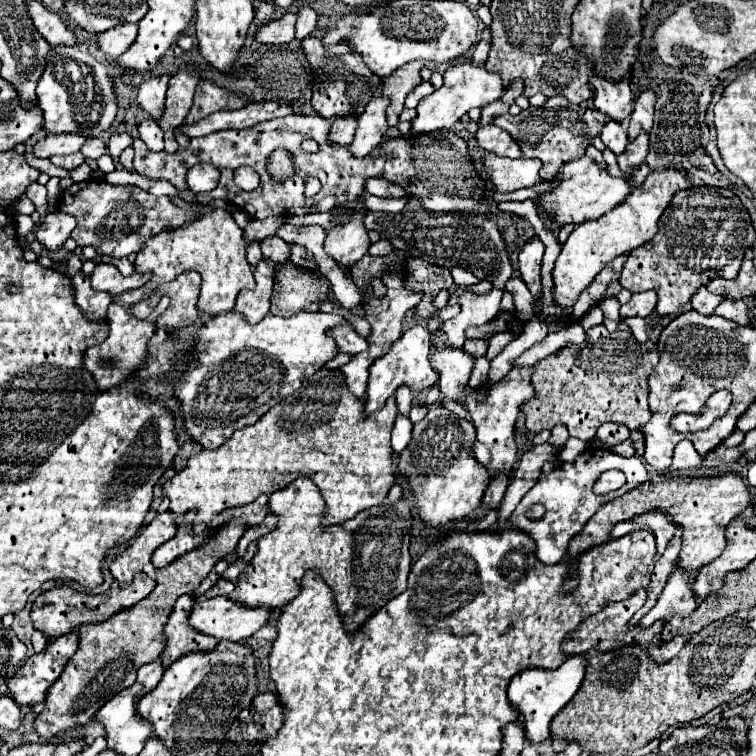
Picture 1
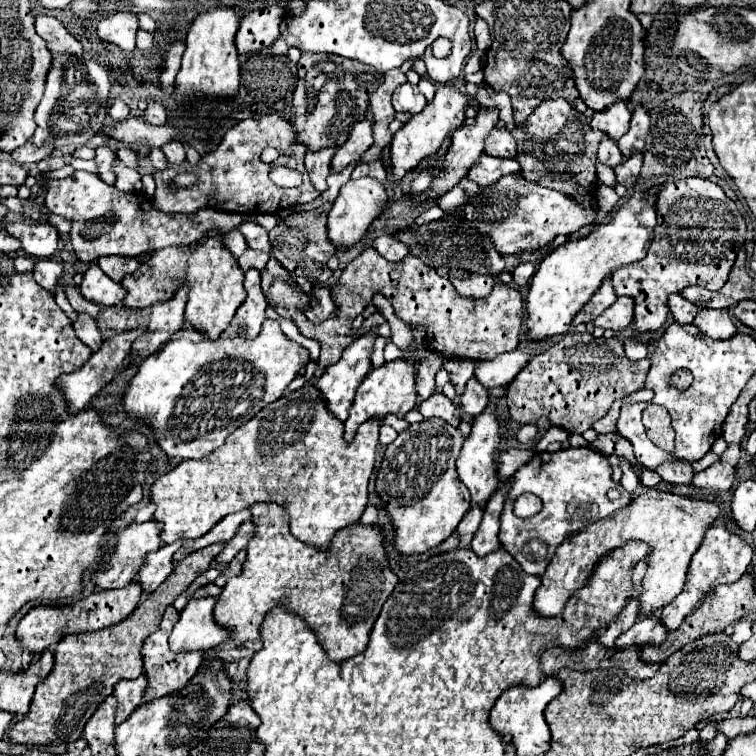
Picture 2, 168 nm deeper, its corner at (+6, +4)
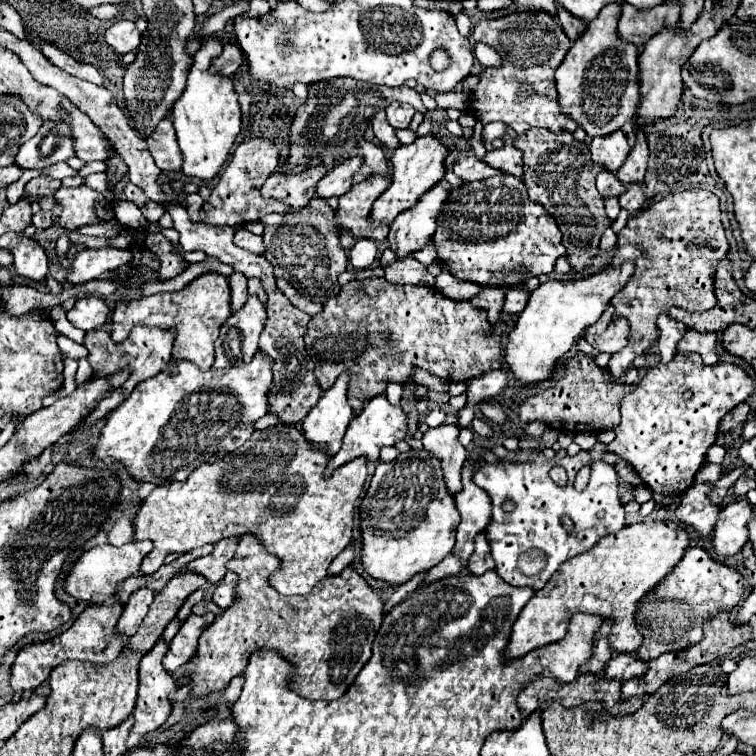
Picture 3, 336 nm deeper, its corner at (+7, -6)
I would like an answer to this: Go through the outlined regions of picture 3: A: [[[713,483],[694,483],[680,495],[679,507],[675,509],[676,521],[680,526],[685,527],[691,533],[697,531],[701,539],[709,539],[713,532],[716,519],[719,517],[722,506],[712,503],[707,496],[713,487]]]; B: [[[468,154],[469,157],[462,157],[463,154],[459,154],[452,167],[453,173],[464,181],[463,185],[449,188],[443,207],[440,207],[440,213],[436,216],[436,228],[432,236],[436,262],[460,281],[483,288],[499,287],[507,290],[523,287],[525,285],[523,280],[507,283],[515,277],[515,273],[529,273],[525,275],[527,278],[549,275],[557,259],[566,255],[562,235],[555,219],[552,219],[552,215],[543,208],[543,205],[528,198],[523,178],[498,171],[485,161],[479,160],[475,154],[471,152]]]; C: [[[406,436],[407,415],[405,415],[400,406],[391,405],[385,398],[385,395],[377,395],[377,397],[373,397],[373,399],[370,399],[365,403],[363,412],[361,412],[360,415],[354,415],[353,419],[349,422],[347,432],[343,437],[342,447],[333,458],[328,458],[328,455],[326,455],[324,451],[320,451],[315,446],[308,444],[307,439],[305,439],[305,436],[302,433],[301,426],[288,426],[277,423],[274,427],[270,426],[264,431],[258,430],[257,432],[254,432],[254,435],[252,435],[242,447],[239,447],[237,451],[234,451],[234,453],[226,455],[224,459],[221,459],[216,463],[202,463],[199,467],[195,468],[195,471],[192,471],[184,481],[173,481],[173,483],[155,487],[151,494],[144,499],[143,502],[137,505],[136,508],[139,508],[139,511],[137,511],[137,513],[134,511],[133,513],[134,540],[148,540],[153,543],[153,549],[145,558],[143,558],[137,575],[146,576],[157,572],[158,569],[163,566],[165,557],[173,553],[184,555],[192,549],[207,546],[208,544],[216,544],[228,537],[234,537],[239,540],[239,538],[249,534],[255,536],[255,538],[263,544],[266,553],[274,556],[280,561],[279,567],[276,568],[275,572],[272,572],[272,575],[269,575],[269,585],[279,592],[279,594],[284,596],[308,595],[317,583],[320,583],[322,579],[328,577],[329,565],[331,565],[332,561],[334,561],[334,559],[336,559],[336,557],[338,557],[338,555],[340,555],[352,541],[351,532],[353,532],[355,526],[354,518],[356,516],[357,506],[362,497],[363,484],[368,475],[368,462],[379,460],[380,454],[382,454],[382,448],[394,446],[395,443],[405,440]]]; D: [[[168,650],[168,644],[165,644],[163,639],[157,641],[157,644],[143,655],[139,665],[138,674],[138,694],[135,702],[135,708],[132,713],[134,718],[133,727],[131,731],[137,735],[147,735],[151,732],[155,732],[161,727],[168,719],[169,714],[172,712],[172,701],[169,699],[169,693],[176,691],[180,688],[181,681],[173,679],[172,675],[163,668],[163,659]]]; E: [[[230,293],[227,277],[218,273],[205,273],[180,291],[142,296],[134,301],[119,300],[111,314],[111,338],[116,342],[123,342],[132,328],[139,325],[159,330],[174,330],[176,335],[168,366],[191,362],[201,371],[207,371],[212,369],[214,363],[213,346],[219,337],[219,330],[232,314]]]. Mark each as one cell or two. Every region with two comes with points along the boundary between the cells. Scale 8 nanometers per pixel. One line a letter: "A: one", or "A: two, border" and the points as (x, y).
A: one
B: two, border (501, 172), (490, 177), (464, 182)
C: two, border (328, 458), (322, 470), (324, 477), (329, 477), (354, 458), (362, 457), (367, 462)
D: one
E: one

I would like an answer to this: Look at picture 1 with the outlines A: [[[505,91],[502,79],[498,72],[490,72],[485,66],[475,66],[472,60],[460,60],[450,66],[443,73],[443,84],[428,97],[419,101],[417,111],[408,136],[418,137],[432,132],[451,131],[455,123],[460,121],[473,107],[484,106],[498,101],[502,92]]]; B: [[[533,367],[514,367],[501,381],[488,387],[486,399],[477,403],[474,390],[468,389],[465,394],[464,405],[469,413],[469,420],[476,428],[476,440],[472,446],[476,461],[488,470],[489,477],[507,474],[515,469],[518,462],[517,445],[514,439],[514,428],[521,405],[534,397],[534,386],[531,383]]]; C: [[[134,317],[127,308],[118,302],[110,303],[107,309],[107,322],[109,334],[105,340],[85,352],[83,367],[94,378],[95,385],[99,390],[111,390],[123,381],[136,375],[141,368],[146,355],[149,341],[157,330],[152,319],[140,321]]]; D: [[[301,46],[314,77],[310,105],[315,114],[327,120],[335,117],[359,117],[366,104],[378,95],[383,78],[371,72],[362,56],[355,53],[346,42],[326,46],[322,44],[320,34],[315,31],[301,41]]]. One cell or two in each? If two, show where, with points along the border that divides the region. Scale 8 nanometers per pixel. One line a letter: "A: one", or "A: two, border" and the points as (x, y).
A: one
B: one
C: one
D: one

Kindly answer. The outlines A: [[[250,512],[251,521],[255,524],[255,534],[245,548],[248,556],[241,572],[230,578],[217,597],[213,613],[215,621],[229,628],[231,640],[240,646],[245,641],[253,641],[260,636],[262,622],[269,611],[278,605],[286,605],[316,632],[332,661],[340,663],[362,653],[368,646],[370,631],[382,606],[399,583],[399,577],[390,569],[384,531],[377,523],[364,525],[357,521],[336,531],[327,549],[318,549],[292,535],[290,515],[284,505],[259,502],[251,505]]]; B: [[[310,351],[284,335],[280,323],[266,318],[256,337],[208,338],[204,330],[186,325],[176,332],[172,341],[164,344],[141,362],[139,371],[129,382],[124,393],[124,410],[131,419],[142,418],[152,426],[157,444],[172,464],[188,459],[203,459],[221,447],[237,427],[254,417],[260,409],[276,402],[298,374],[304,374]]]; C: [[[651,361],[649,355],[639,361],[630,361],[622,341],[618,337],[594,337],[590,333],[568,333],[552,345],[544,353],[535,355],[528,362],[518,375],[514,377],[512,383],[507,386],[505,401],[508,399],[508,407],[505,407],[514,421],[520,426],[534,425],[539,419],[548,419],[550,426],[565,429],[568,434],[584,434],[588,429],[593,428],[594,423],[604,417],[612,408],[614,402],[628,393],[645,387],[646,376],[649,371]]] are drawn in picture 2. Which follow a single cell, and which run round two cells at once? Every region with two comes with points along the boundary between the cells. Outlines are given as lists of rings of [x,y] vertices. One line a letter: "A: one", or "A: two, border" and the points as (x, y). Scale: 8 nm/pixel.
A: one
B: one
C: one

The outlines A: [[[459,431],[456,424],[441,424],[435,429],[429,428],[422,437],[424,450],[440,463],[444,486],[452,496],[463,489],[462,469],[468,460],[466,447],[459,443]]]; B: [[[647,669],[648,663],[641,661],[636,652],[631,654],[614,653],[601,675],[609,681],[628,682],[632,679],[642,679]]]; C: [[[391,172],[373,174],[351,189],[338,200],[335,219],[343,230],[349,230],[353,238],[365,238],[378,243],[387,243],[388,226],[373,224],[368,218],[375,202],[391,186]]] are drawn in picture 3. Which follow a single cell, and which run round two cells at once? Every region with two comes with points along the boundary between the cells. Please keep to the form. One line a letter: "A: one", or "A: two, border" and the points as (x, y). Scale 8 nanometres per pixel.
A: one
B: one
C: one

